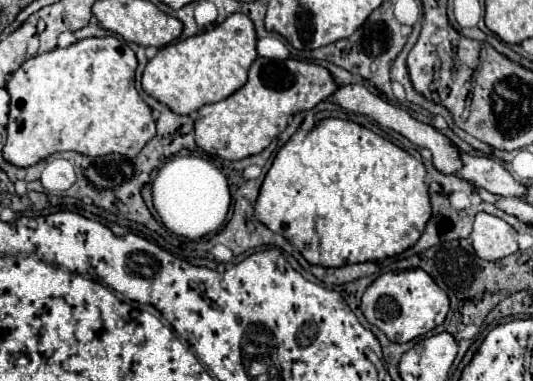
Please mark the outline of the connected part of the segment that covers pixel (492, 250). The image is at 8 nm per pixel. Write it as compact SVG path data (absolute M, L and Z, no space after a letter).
M487 212L475 216L471 240L477 256L483 260L501 260L517 250L517 232L505 220Z

